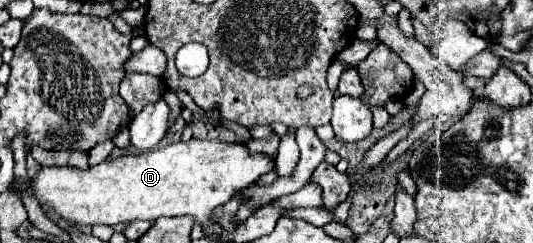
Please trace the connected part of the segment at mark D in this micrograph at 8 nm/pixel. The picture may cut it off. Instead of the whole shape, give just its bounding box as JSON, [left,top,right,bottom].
[30,140,276,226]

